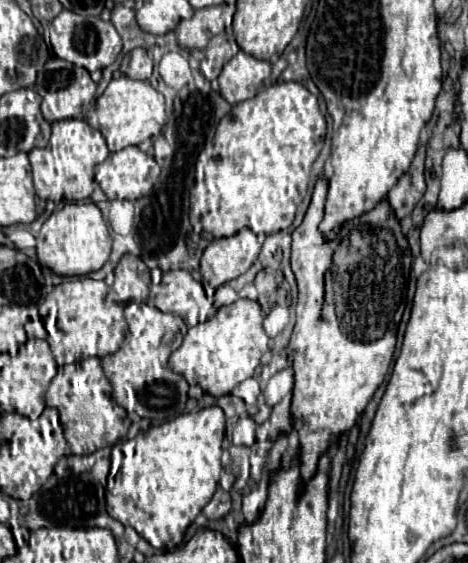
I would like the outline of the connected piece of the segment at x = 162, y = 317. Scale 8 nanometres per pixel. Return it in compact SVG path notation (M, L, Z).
M131 302L131 304L127 304L127 306L124 306L124 304L122 303L117 303L117 304L121 304L121 306L123 306L123 318L125 318L127 322L127 332L125 332L125 338L123 338L121 348L119 346L119 350L117 350L115 354L109 354L109 356L105 356L105 358L101 358L101 364L103 364L103 370L105 370L105 376L109 378L109 382L111 382L111 386L113 386L113 398L117 400L117 404L119 404L119 406L123 406L123 408L125 408L125 411L127 412L127 418L131 420L131 424L133 422L133 418L135 420L134 415L132 415L132 413L136 415L135 412L137 412L139 416L143 416L143 418L151 418L151 420L159 420L159 422L167 422L167 420L173 420L173 418L177 418L179 414L183 414L183 408L185 408L185 402L187 402L187 388L189 388L189 386L187 386L187 380L185 380L185 378L183 378L181 374L175 374L173 370L169 370L169 366L167 366L167 360L169 360L169 356L171 356L171 352L173 352L173 350L171 350L171 346L179 346L179 344L183 342L183 338L185 338L185 334L187 334L187 326L185 326L185 322L183 322L183 320L181 320L179 316L173 316L173 314L165 314L165 312L161 312L161 310L157 310L157 308L153 308L153 306L149 306L149 304L145 304L145 302L141 302L141 304L135 304L135 302Z

